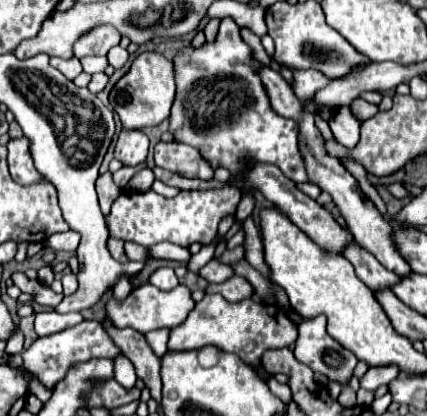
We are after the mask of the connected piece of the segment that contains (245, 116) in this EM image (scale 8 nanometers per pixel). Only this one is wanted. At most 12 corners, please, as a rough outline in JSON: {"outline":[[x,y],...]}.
{"outline":[[232,17],[178,49],[174,141],[242,183],[270,163],[308,181],[298,127],[272,109]]}

